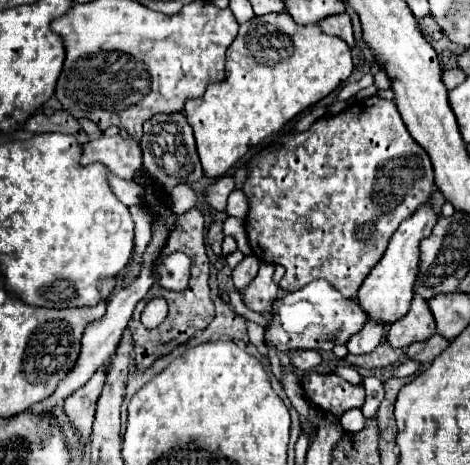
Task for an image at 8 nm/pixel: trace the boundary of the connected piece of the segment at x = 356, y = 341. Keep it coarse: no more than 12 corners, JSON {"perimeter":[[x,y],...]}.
{"perimeter":[[367,322],[347,348],[351,354],[367,354],[381,342],[383,324]]}

